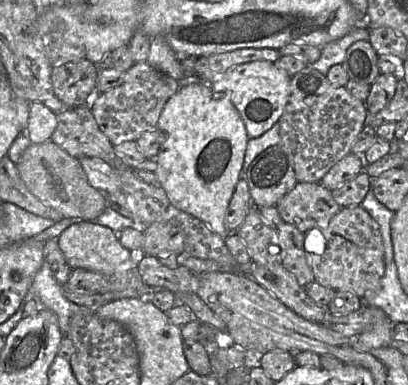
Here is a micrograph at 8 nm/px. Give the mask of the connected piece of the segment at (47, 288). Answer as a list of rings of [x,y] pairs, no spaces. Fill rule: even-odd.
[[[45,260],[21,304],[26,304],[31,299],[40,302],[42,308],[48,309],[56,315],[63,335],[66,335],[72,317],[82,309],[88,309],[65,298],[62,285],[56,281],[50,264]]]

